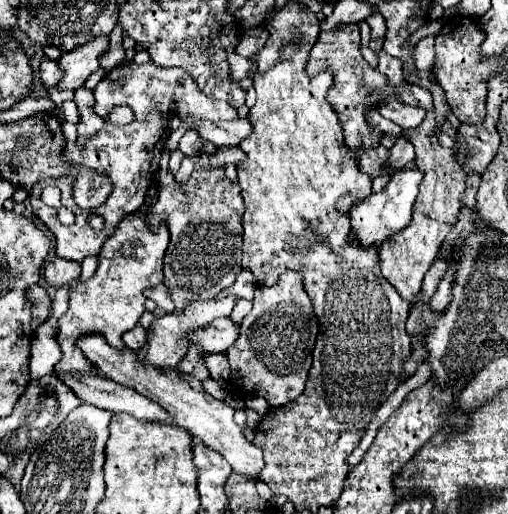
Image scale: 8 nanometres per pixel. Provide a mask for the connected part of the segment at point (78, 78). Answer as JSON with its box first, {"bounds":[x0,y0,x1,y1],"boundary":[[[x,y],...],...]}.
{"bounds":[57,37,107,89],"boundary":[[[97,37],[97,39],[91,39],[89,43],[69,51],[69,53],[63,53],[63,57],[59,59],[59,67],[63,71],[63,77],[61,81],[57,83],[59,89],[79,89],[83,87],[85,79],[97,71],[99,67],[99,55],[103,51],[107,51],[107,37]]]}

